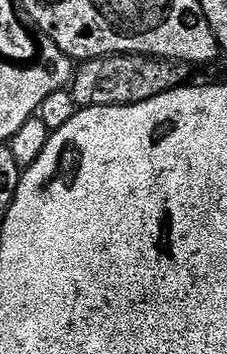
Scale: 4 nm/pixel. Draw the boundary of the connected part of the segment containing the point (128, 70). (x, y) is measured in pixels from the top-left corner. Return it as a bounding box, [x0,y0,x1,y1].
[70,54,189,107]

